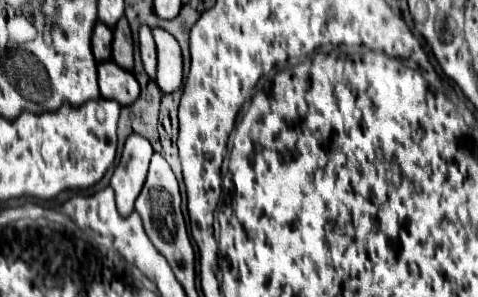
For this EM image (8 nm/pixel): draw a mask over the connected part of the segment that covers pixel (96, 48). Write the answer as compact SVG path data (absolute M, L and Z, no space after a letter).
M98 22L94 26L94 32L92 32L92 52L94 52L94 58L98 62L106 62L110 60L110 28L102 22Z

